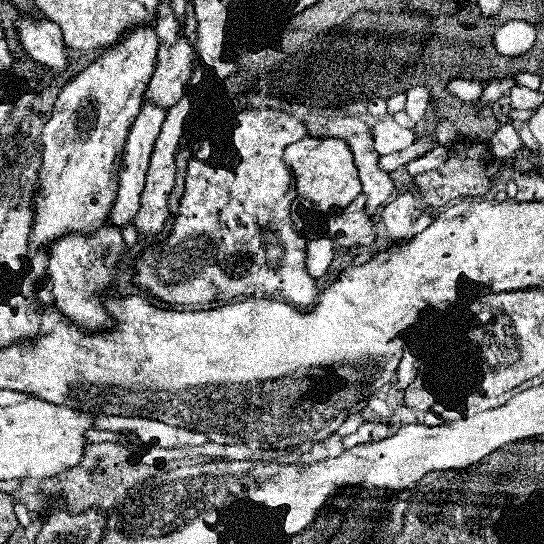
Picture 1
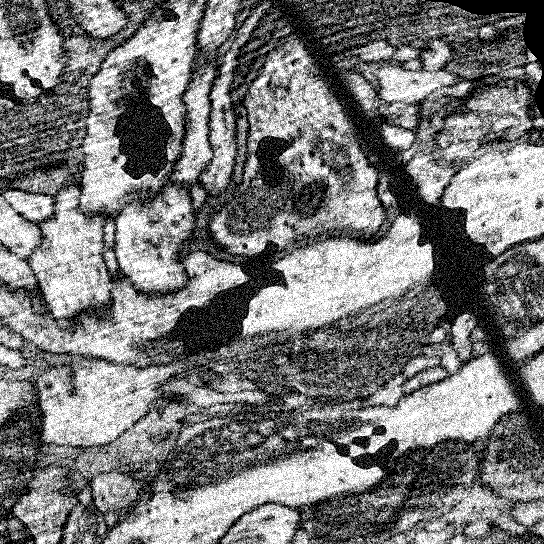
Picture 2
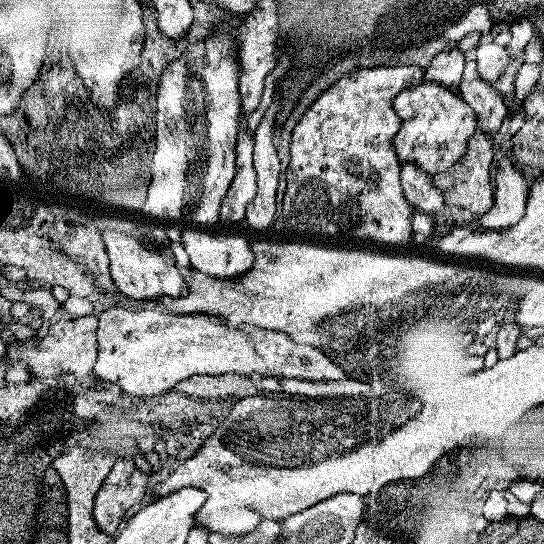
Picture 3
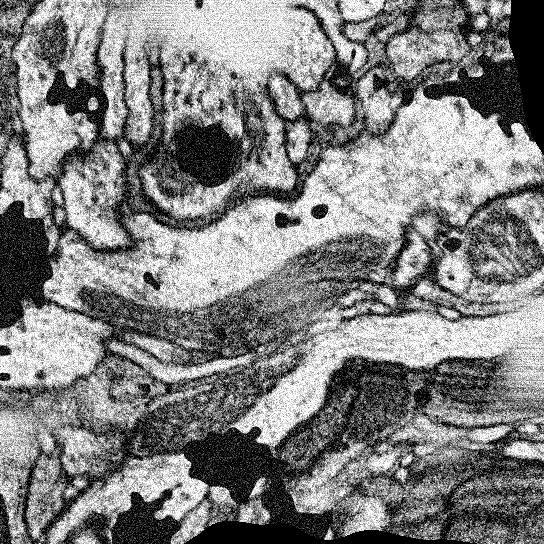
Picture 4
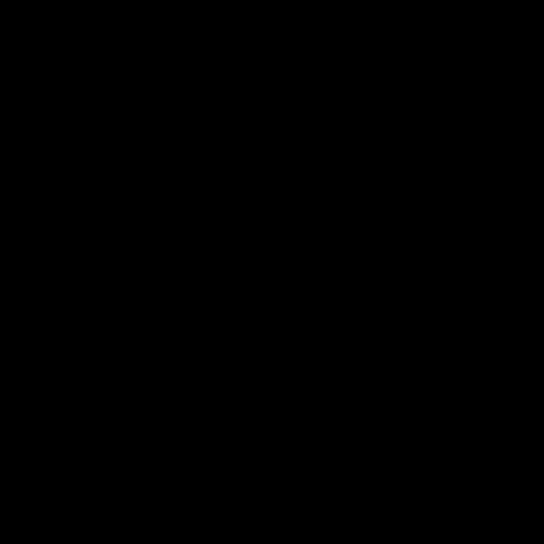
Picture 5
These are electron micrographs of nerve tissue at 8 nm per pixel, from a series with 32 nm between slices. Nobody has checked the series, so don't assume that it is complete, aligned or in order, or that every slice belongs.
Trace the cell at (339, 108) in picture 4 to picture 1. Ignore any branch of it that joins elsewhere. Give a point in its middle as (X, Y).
(352, 228)

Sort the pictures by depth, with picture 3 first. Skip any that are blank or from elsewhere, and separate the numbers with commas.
3, 2, 4, 1

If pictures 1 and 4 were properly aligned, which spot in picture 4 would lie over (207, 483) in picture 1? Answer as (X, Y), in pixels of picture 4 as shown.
(227, 393)

